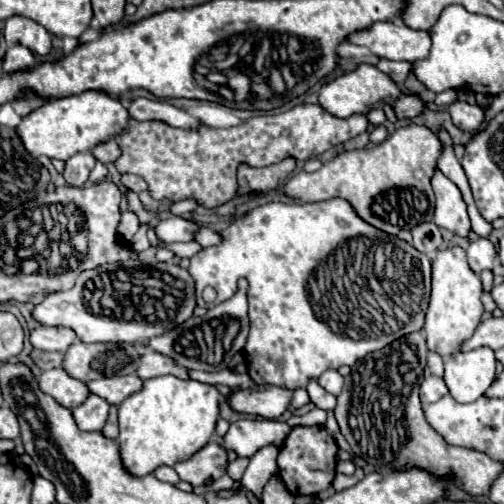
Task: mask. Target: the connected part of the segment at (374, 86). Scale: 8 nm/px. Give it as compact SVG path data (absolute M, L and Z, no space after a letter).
M362 64L354 72L342 74L336 80L322 86L318 96L320 96L320 106L324 106L330 114L334 114L338 118L350 118L352 114L364 114L366 116L374 108L374 104L378 104L378 102L396 100L400 96L400 88L388 74L380 72L376 66Z

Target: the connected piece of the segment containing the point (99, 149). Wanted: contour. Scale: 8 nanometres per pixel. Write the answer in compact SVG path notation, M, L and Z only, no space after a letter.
M108 140L108 142L100 144L100 146L96 146L92 150L92 154L102 164L110 164L110 162L116 162L116 158L120 158L120 146L116 144L116 140Z

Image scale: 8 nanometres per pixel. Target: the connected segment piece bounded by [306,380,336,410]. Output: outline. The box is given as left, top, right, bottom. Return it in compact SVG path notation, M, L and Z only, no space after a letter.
M310 380L310 384L308 384L306 390L310 394L310 400L316 404L316 408L332 410L336 406L336 398L332 394L328 394L316 380Z

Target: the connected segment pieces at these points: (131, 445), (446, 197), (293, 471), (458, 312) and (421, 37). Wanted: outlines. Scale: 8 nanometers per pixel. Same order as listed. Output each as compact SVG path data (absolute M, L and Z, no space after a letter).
M170 374L144 380L142 390L128 396L118 406L118 446L128 474L140 478L152 474L160 466L174 466L180 460L192 458L214 434L218 404L218 390L196 380L180 380Z
M436 170L432 178L432 188L436 194L436 212L434 224L440 228L450 230L460 238L468 238L470 234L470 220L466 214L466 204L462 200L460 190L454 182L450 182L440 170Z
M296 426L284 440L278 454L278 476L286 488L294 494L318 494L326 490L336 474L336 440L326 432L324 426Z
M454 246L436 254L436 258L432 260L432 294L424 324L430 352L436 352L442 358L446 358L456 352L456 346L460 346L464 338L470 338L474 334L484 312L480 294L482 294L480 276L470 270L462 248Z
M376 22L364 32L354 32L348 38L350 44L368 46L376 56L388 60L404 60L414 64L420 58L428 56L432 40L428 32L412 30L404 22Z

